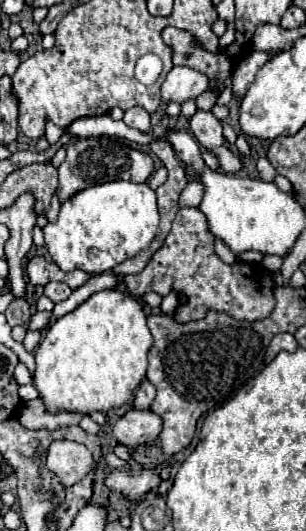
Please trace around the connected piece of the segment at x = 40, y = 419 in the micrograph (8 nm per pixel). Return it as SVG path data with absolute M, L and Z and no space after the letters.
M41 399L27 401L19 407L19 421L27 429L57 429L65 425L75 425L81 417L83 413L77 413L77 411L59 411L51 415L47 407L43 407Z

